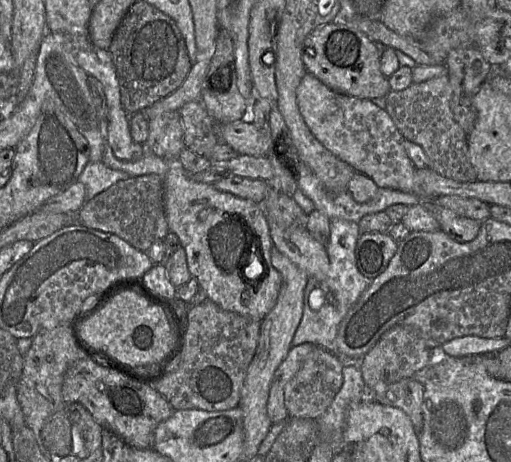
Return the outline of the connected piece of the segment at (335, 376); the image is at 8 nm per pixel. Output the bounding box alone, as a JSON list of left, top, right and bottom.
[284,346,344,419]

